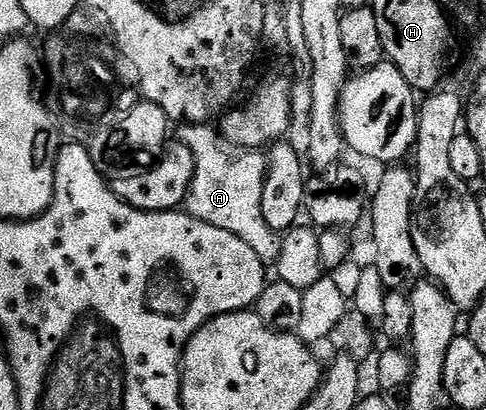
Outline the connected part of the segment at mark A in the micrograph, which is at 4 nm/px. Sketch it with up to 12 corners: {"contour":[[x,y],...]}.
{"contour":[[180,124],[196,161],[187,213],[276,264],[262,217],[269,161],[210,124]]}

